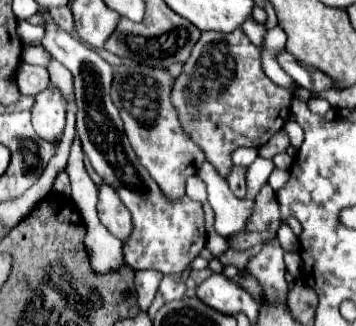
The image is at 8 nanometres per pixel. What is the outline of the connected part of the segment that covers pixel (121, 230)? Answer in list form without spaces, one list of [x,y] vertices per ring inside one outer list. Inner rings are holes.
[[[108,184],[98,186],[100,190],[100,200],[98,200],[98,214],[102,224],[110,230],[112,236],[120,238],[120,240],[128,240],[128,236],[132,234],[132,218],[128,208],[122,204],[122,200],[118,198],[116,190]]]

